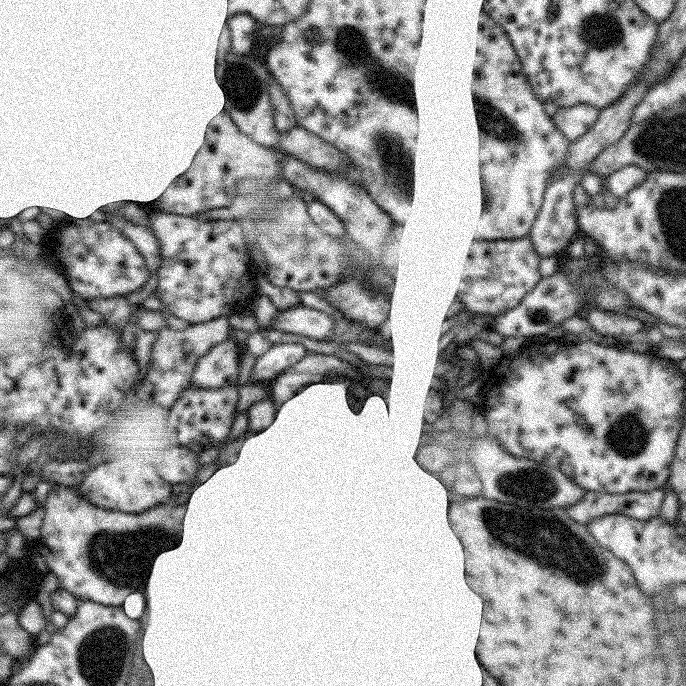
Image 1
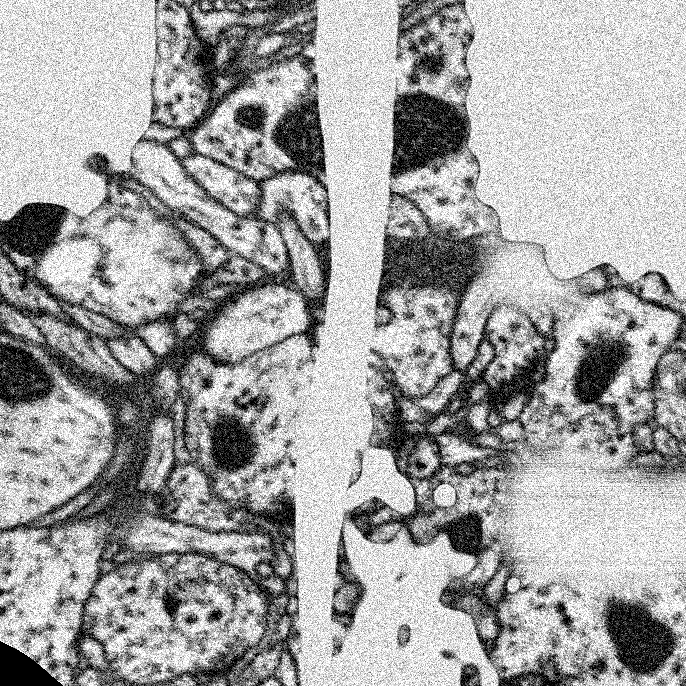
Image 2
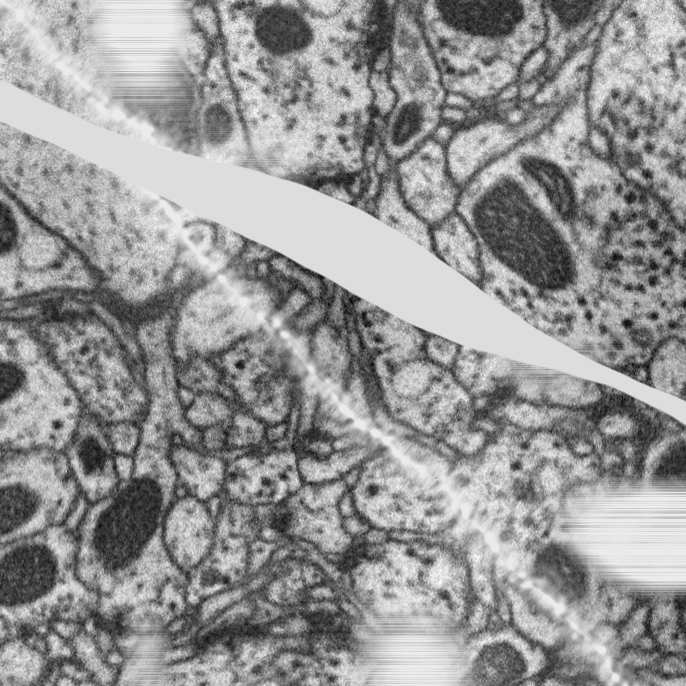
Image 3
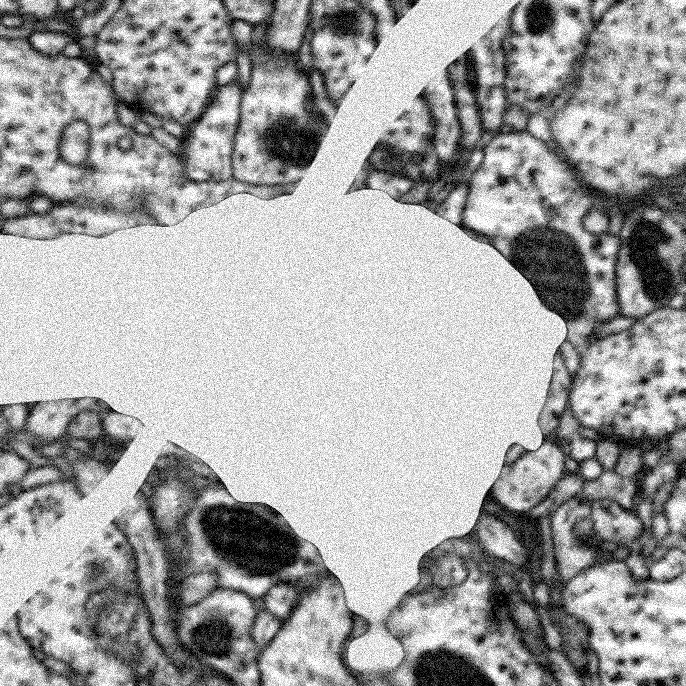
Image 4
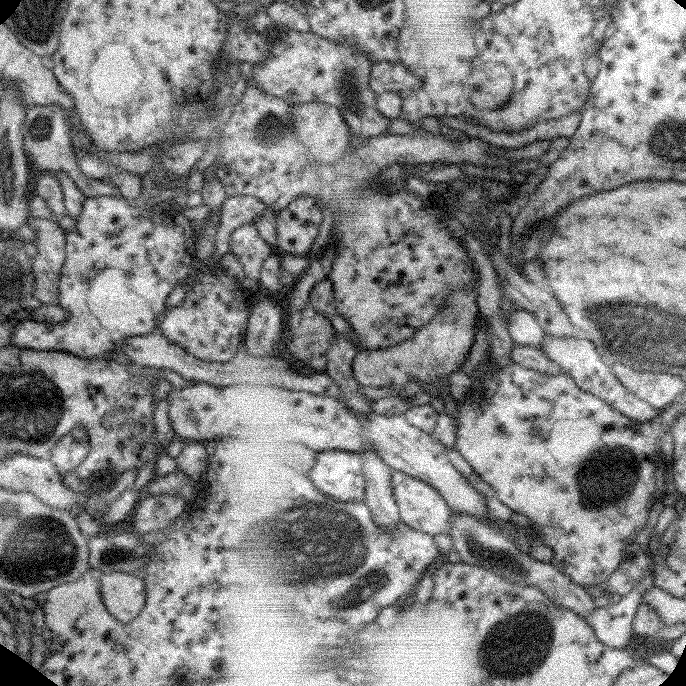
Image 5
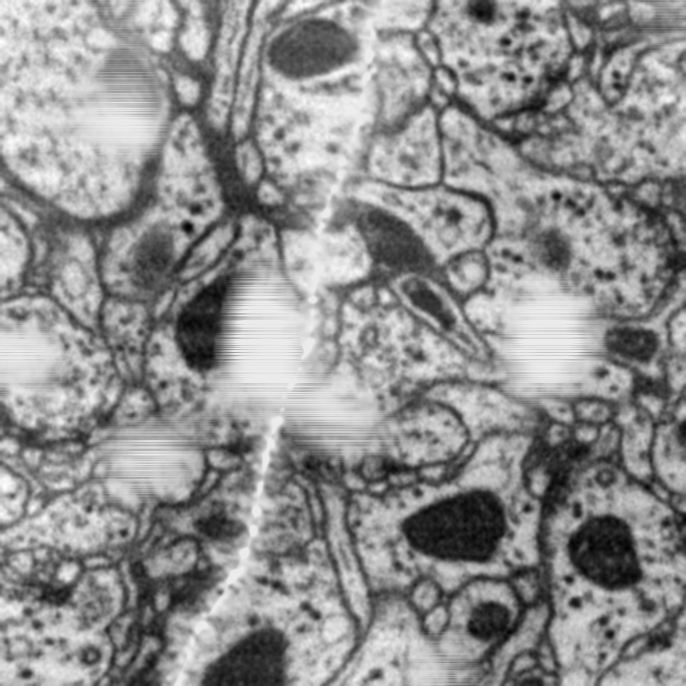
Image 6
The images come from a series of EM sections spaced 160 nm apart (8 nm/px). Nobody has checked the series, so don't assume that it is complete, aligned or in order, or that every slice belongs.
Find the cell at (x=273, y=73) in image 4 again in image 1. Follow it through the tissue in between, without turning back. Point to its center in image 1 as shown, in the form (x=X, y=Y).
(x=494, y=278)

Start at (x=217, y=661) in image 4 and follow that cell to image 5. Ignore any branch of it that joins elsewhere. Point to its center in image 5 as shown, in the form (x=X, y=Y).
(x=48, y=261)

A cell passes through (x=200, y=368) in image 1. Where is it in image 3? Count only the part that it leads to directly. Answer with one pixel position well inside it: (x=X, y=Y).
(x=313, y=469)

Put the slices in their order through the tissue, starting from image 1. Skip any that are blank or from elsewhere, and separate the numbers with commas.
1, 3, 5, 2, 6, 4

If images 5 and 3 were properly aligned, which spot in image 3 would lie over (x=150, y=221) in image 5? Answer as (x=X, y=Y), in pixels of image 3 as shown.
(x=364, y=589)

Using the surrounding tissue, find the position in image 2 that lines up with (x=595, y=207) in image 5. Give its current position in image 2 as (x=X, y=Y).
(x=83, y=497)

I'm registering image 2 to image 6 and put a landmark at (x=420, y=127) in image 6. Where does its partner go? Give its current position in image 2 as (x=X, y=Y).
(x=186, y=168)

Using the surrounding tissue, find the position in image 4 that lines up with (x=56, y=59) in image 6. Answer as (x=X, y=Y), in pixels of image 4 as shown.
(x=651, y=70)

